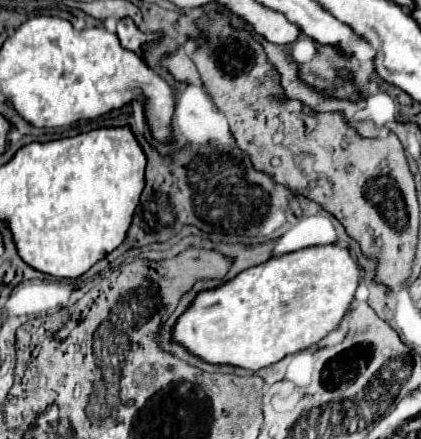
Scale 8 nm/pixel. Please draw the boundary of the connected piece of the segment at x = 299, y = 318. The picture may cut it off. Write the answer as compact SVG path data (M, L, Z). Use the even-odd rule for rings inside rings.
M315 245L271 257L219 287L199 291L175 321L171 337L205 363L259 371L335 331L353 301L357 275L357 263L339 245Z

